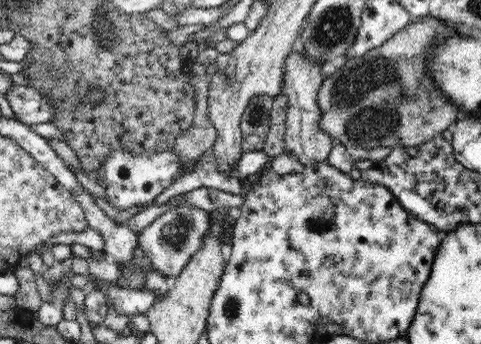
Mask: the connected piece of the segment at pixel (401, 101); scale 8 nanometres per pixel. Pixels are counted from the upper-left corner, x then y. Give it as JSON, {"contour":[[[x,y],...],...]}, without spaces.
{"contour":[[[428,17],[423,21],[407,24],[405,28],[397,31],[395,36],[391,36],[381,46],[372,48],[367,54],[349,58],[342,68],[328,76],[317,91],[317,106],[321,111],[318,125],[323,132],[333,140],[339,140],[347,148],[371,150],[377,146],[419,146],[442,134],[451,122],[461,117],[458,108],[451,106],[441,94],[441,90],[431,84],[431,76],[428,74],[429,46],[434,47],[448,37],[455,27],[451,32],[445,31],[442,23],[445,20],[434,17],[432,23],[429,23]]]}

